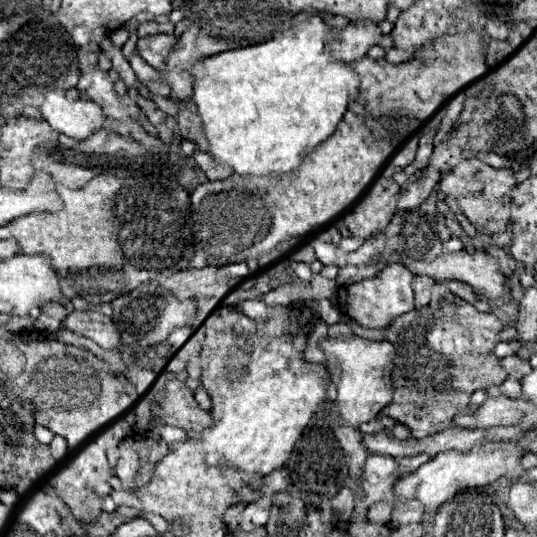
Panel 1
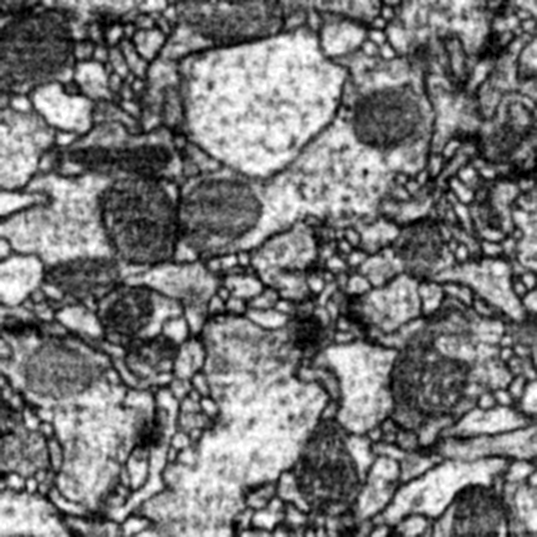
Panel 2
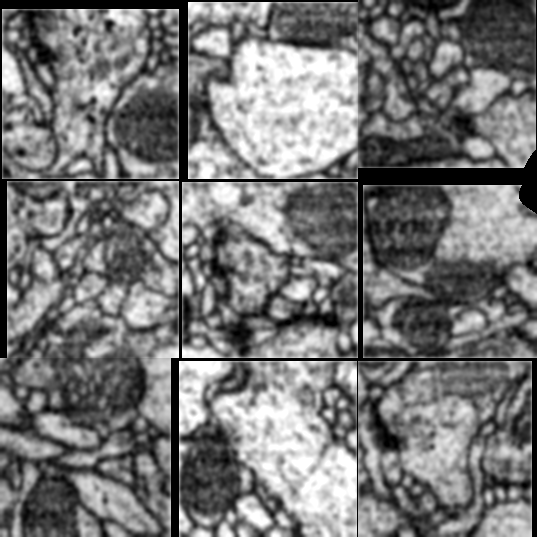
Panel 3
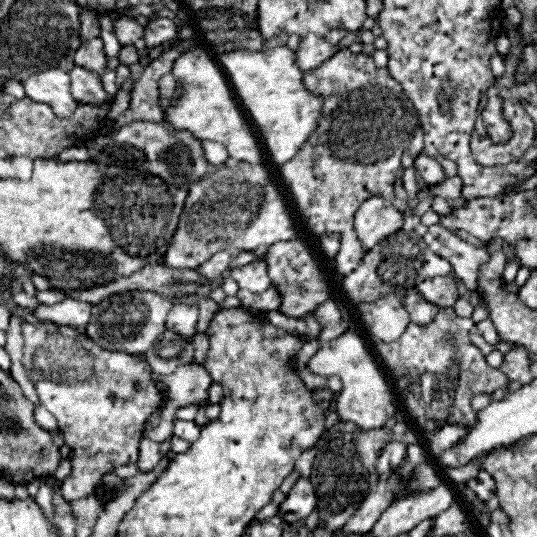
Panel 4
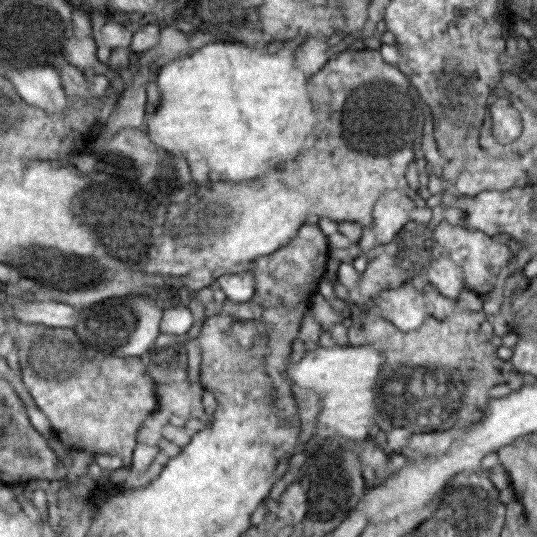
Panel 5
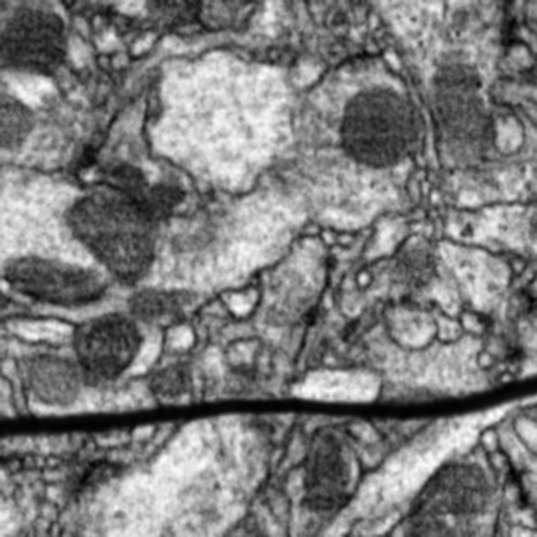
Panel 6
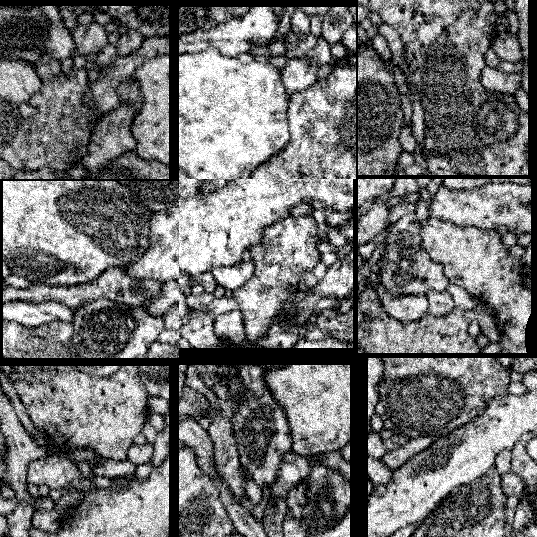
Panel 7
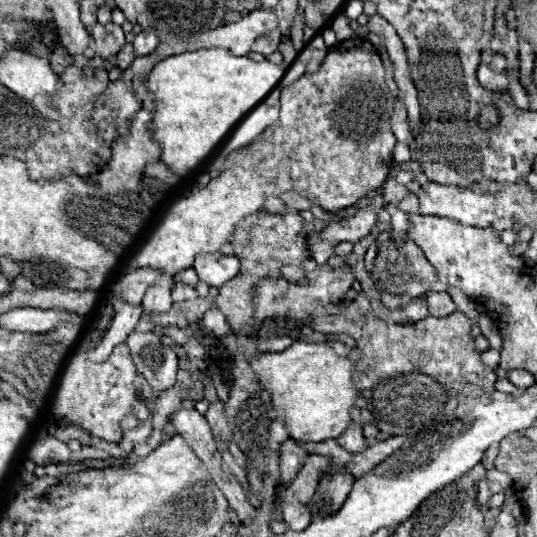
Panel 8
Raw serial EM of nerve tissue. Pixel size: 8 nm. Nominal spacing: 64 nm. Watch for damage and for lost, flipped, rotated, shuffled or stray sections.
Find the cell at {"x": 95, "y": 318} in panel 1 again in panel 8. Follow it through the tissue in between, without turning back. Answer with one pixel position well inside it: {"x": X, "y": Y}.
{"x": 18, "y": 321}

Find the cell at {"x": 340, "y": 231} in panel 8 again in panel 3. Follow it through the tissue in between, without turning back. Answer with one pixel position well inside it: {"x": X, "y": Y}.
{"x": 150, "y": 212}

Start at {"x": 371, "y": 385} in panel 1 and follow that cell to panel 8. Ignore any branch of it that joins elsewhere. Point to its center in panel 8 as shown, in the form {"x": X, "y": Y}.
{"x": 311, "y": 386}

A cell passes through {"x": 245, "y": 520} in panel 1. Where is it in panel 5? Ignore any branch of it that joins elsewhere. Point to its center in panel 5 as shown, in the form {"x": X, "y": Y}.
{"x": 293, "y": 503}

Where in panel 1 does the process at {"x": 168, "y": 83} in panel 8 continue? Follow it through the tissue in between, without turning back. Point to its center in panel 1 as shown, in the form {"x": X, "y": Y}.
{"x": 261, "y": 109}

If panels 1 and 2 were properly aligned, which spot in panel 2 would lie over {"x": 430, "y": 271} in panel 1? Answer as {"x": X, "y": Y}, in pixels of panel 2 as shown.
{"x": 438, "y": 279}

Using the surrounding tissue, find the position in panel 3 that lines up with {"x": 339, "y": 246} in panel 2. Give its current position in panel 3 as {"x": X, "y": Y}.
{"x": 199, "y": 248}

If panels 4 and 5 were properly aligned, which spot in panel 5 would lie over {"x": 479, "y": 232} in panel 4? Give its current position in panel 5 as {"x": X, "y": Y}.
{"x": 487, "y": 227}

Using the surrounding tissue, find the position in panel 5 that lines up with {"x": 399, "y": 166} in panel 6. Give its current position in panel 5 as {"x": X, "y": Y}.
{"x": 397, "y": 156}

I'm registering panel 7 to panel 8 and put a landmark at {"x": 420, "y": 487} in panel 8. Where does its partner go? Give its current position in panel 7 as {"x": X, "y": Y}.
{"x": 435, "y": 490}

